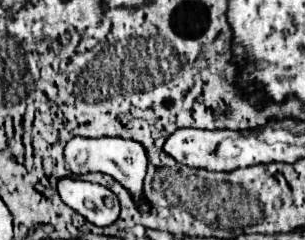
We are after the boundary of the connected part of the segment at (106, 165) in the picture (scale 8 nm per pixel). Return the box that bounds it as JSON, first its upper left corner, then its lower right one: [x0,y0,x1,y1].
[63,137,151,213]

